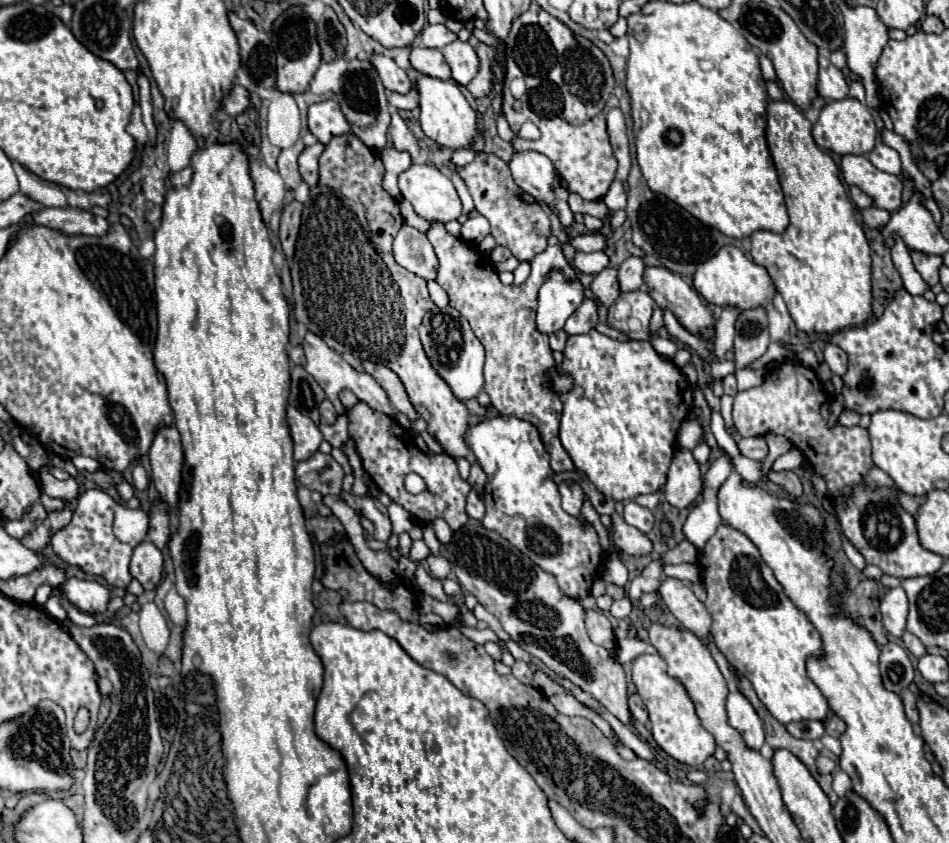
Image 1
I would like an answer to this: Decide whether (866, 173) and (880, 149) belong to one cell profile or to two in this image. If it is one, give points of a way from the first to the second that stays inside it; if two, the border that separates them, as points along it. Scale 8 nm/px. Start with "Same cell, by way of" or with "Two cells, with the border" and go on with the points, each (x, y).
Two cells, with the border (868, 156), (869, 161), (877, 169), (902, 177)

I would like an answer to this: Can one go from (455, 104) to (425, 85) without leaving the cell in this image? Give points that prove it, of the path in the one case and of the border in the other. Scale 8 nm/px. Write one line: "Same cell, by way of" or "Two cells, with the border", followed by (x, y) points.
Same cell, by way of (452, 94)

